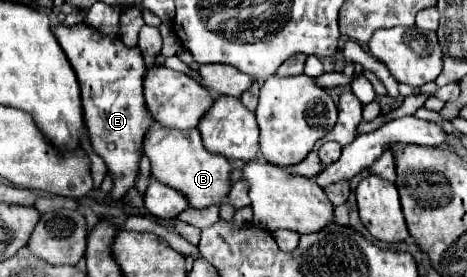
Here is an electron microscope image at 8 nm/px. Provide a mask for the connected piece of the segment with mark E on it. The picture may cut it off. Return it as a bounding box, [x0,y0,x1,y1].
[53,23,153,199]

